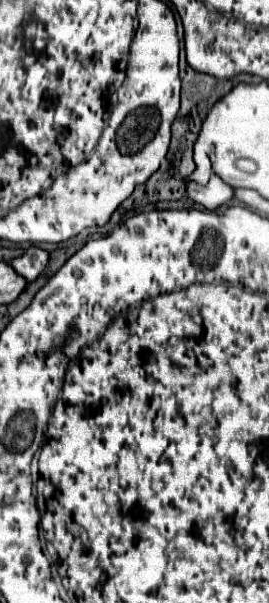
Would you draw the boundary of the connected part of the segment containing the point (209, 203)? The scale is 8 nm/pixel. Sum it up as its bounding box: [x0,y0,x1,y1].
[188,175,234,211]

